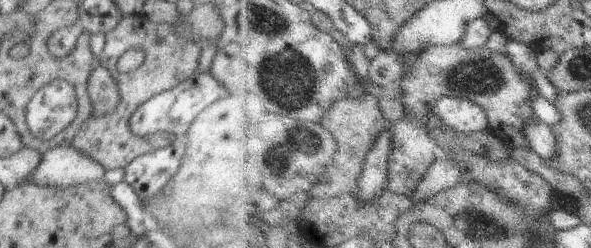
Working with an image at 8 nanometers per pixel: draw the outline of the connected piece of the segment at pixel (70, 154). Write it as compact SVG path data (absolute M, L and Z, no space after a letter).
M67 143L41 154L36 171L26 179L26 183L36 183L38 187L65 188L103 179L104 173L103 165Z

